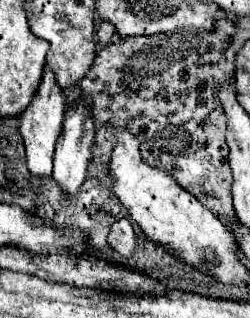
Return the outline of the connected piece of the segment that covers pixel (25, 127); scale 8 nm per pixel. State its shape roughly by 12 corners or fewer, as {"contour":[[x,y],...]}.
{"contour":[[45,67],[21,115],[27,169],[51,177],[65,95]]}

